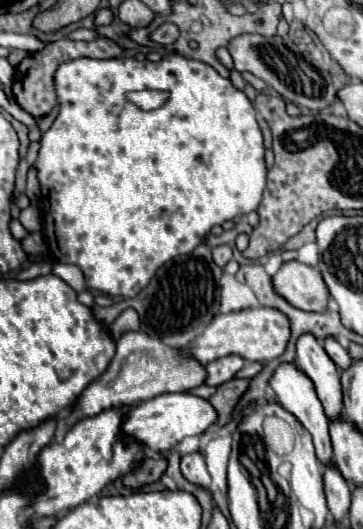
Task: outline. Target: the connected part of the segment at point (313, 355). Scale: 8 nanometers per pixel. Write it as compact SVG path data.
M313 335L299 337L297 365L311 379L327 419L339 419L343 409L343 395L339 395L339 369Z

